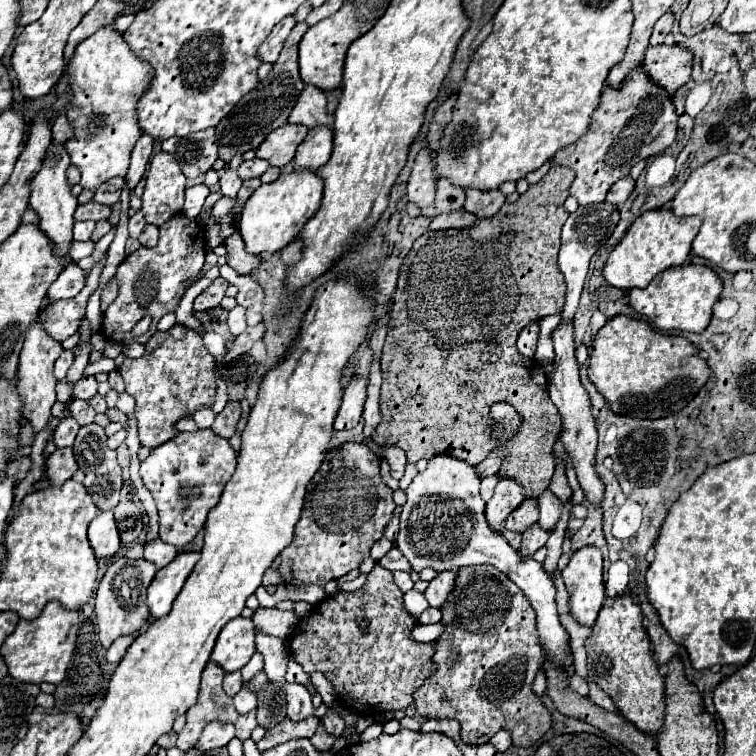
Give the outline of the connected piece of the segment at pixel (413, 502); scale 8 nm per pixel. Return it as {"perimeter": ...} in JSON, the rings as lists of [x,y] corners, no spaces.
{"perimeter":[[[446,454],[430,458],[428,468],[416,474],[412,484],[406,488],[408,500],[402,506],[400,514],[400,532],[396,538],[398,550],[408,558],[410,566],[416,572],[422,568],[458,570],[462,566],[476,564],[492,564],[494,568],[502,570],[526,594],[532,608],[536,610],[540,646],[546,658],[562,666],[568,674],[574,674],[570,638],[560,624],[556,608],[556,588],[552,584],[552,578],[534,558],[520,560],[518,552],[510,548],[504,536],[490,530],[484,518],[484,500],[480,498],[478,488],[480,480],[474,466]]]}

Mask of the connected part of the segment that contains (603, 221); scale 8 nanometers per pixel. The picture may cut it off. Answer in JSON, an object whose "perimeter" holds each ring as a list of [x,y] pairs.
{"perimeter":[[[600,202],[600,204],[590,204],[590,206],[580,206],[576,212],[572,212],[562,228],[562,246],[558,254],[558,266],[566,278],[568,292],[566,292],[566,304],[562,310],[562,322],[570,322],[574,318],[574,312],[580,302],[580,292],[584,286],[584,278],[588,274],[590,258],[596,254],[598,248],[606,244],[606,240],[612,236],[616,224],[620,222],[620,214],[614,204],[610,202]]]}

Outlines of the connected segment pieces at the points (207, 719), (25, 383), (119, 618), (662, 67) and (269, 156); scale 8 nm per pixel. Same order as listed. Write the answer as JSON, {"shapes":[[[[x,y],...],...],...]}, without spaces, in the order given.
{"shapes":[[[[210,662],[202,672],[202,686],[198,694],[198,702],[186,712],[186,726],[178,734],[176,748],[178,750],[190,750],[196,746],[198,736],[202,734],[202,728],[206,724],[220,720],[220,722],[234,722],[238,718],[238,712],[232,704],[232,698],[222,690],[222,678],[224,670]]],[[[34,322],[30,326],[30,332],[26,332],[26,342],[20,354],[18,364],[18,392],[24,396],[24,410],[22,416],[32,424],[34,434],[44,430],[50,420],[50,410],[56,402],[56,378],[54,378],[54,362],[62,354],[60,342],[52,340],[42,328],[38,328],[40,322]]],[[[118,558],[108,566],[106,574],[98,584],[96,600],[94,600],[98,638],[104,648],[110,648],[110,644],[120,636],[138,632],[150,620],[150,610],[146,606],[146,588],[152,582],[154,574],[156,574],[156,566],[148,560]]],[[[678,44],[650,46],[642,68],[654,84],[672,94],[690,80],[692,52],[686,52],[686,48],[680,48]]],[[[284,124],[276,132],[268,134],[268,138],[256,150],[256,156],[268,160],[270,166],[282,168],[294,158],[298,144],[306,138],[306,132],[308,130],[304,126]]]]}

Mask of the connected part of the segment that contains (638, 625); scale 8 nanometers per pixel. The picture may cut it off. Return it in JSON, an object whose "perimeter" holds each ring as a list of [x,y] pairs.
{"perimeter":[[[626,592],[618,598],[606,598],[592,634],[586,640],[588,678],[604,690],[620,714],[638,730],[656,736],[664,726],[664,680],[652,656],[650,638],[642,626],[642,612]]]}

